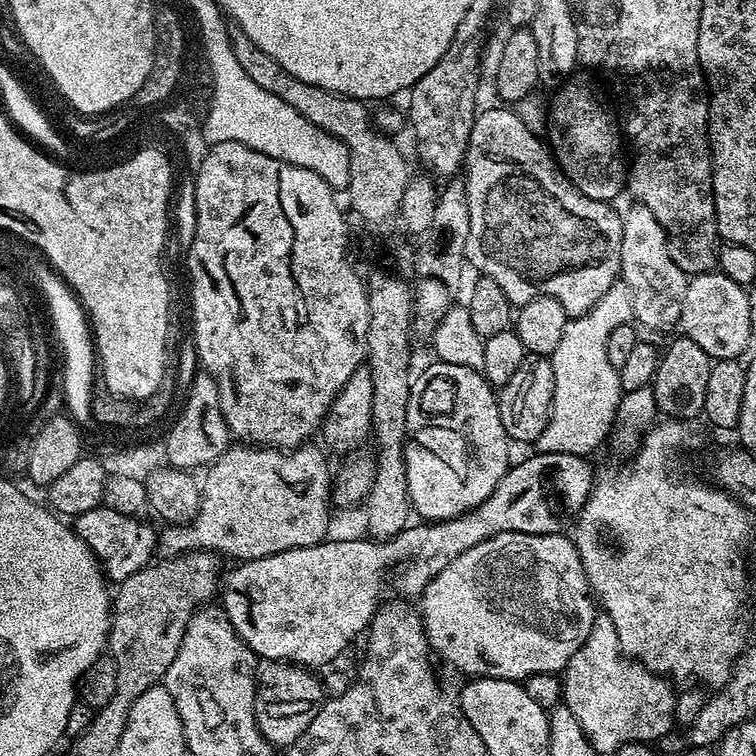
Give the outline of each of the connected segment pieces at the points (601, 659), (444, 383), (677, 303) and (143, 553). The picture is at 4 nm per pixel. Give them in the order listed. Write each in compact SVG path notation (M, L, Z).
M603 614L597 615L586 642L574 650L574 658L570 658L562 673L563 707L568 708L574 718L578 718L578 726L582 726L586 738L598 754L615 754L624 744L656 742L673 731L677 695L677 689L665 677L651 672L621 652L614 622L610 622L610 618Z
M432 362L432 365L430 365L429 368L426 369L425 372L417 378L417 380L415 377L415 379L411 381L410 387L408 389L408 405L406 406L406 434L408 435L408 437L404 440L404 461L406 462L406 482L408 483L408 498L412 503L413 513L415 513L415 515L419 517L421 521L435 522L437 520L449 520L450 518L454 518L455 516L461 516L462 514L466 514L468 511L470 511L471 508L477 508L477 506L479 506L482 502L486 502L486 498L490 498L490 494L494 490L494 486L498 486L498 482L500 481L500 479L502 479L505 474L508 473L508 469L510 467L510 459L508 460L508 447L510 447L510 441L508 439L508 435L506 434L506 430L502 426L502 414L498 414L499 405L500 401L498 399L497 389L493 388L492 385L489 384L487 378L484 377L483 372L474 368Z
M639 202L622 216L622 258L620 259L620 280L630 290L632 315L637 325L648 328L668 328L679 325L682 298L686 298L686 286L690 276L678 266L672 257L668 233L650 214L650 210Z
M101 506L94 510L86 510L86 514L75 517L74 527L82 542L86 542L86 546L96 556L109 581L119 582L130 578L130 574L145 568L153 559L158 532L140 516L127 516L113 508Z

